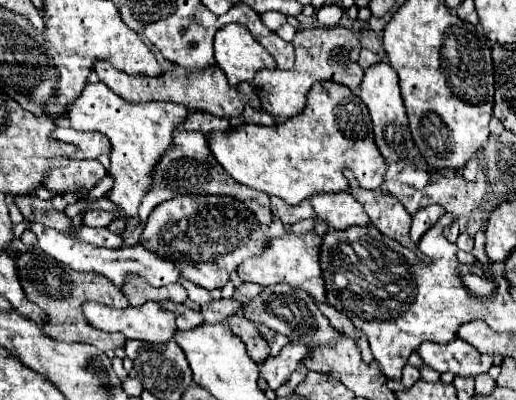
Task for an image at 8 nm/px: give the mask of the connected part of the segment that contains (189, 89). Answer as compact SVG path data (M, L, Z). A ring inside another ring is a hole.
M97 61L95 73L99 75L99 81L105 83L111 91L115 91L121 99L129 103L149 103L149 101L177 101L185 105L191 111L205 111L215 117L223 119L235 119L243 115L243 107L247 103L247 97L251 97L253 91L249 91L249 85L241 85L241 89L233 89L227 83L225 73L221 69L209 67L209 69L181 69L177 65L171 65L161 77L129 77L127 73L121 73L107 61Z

